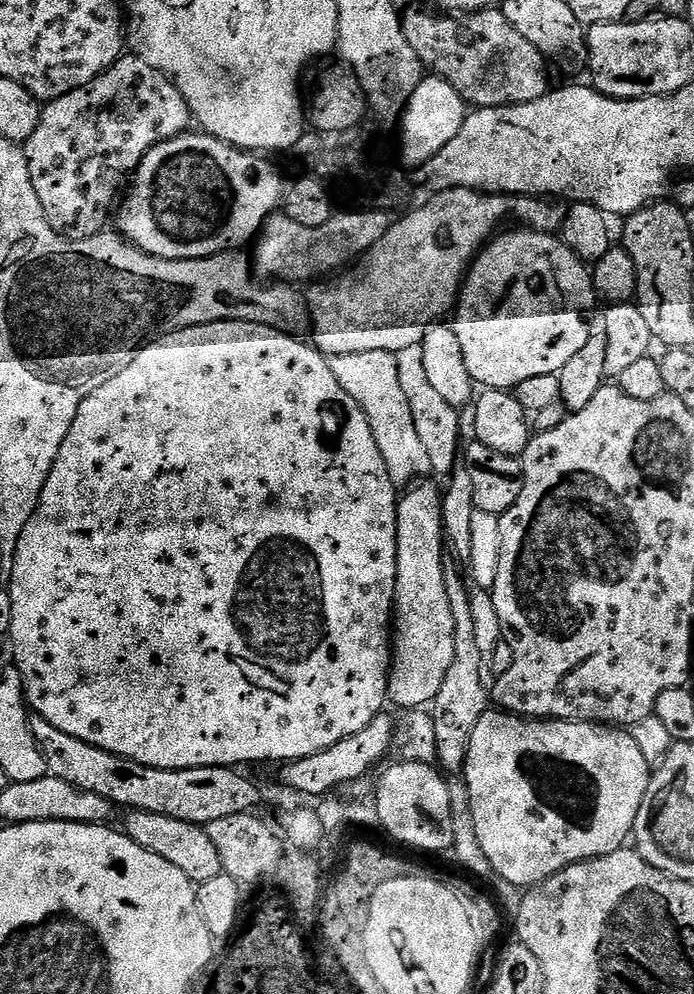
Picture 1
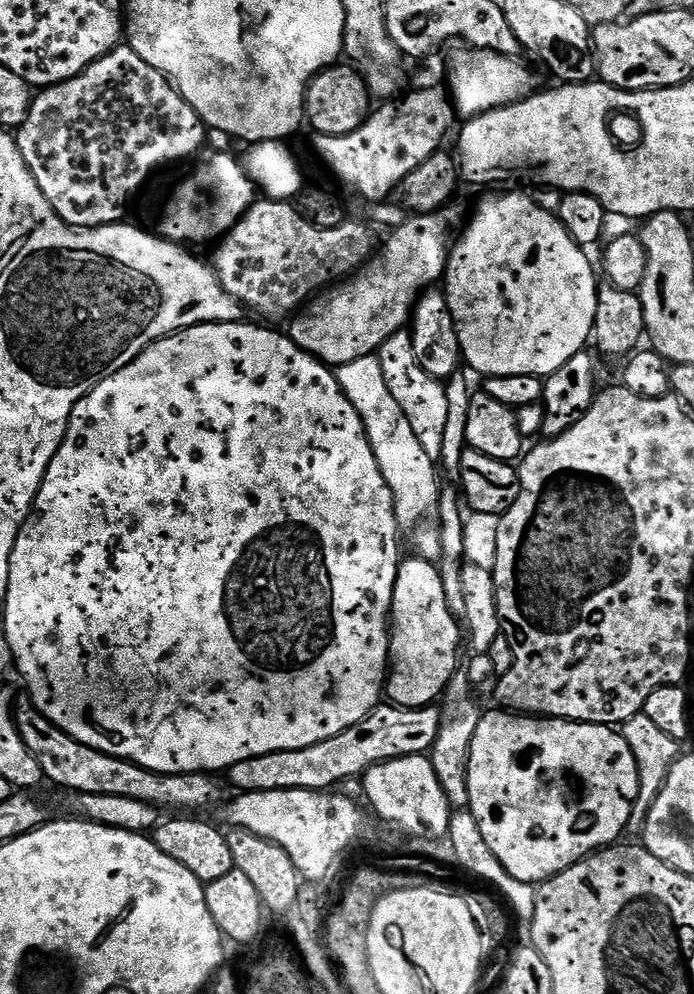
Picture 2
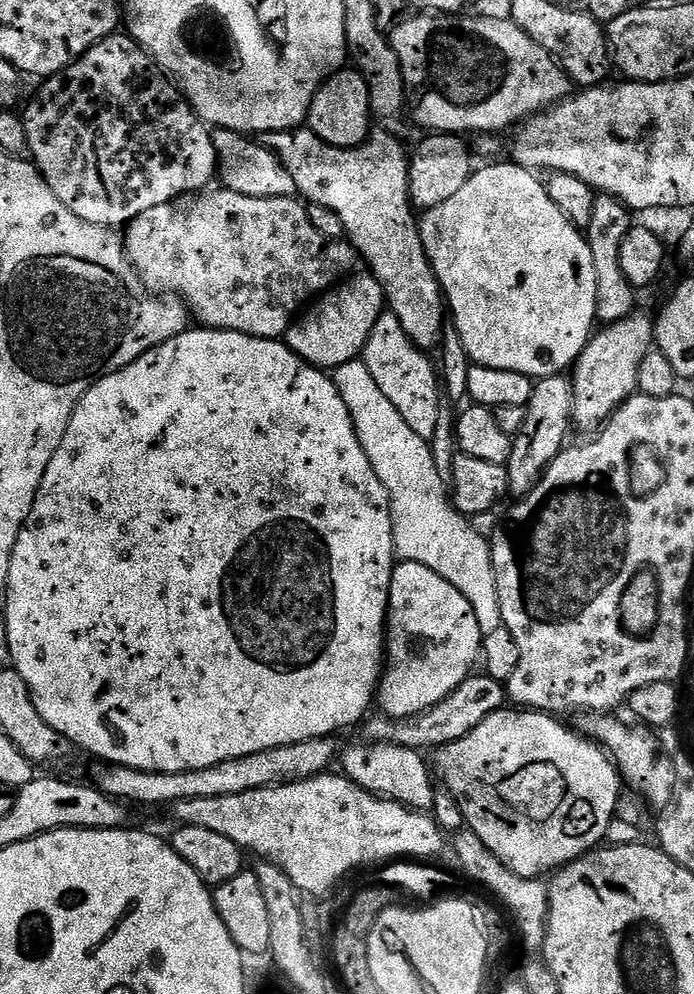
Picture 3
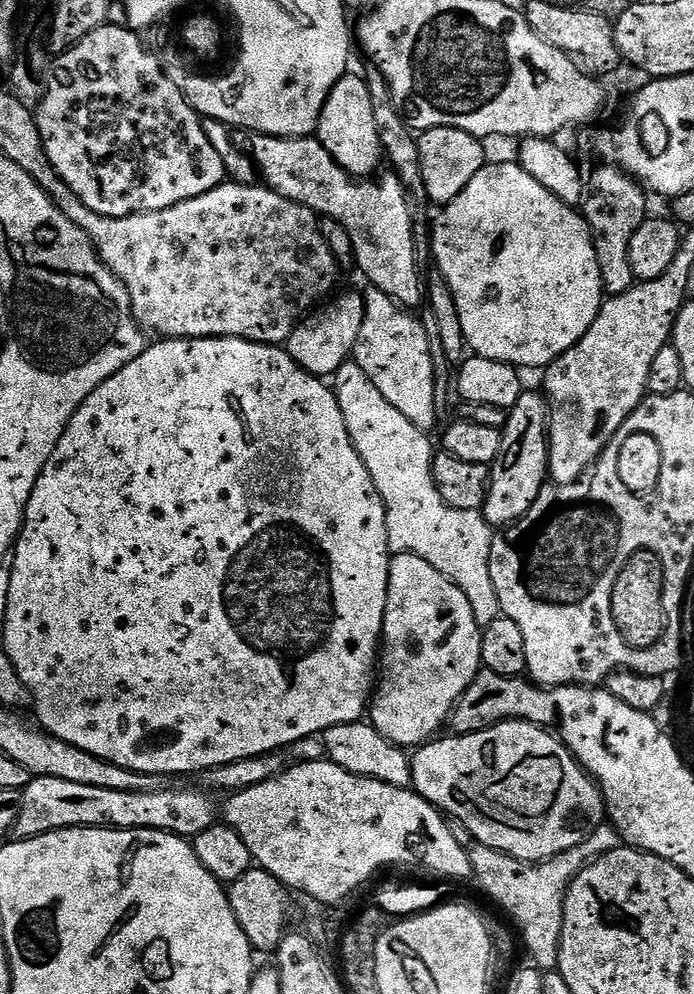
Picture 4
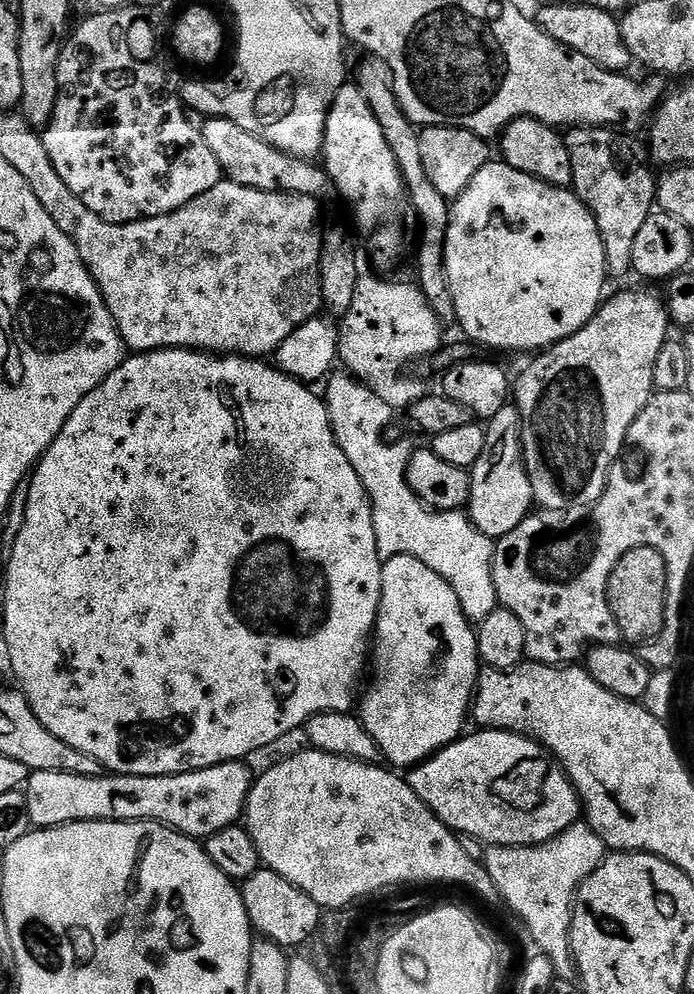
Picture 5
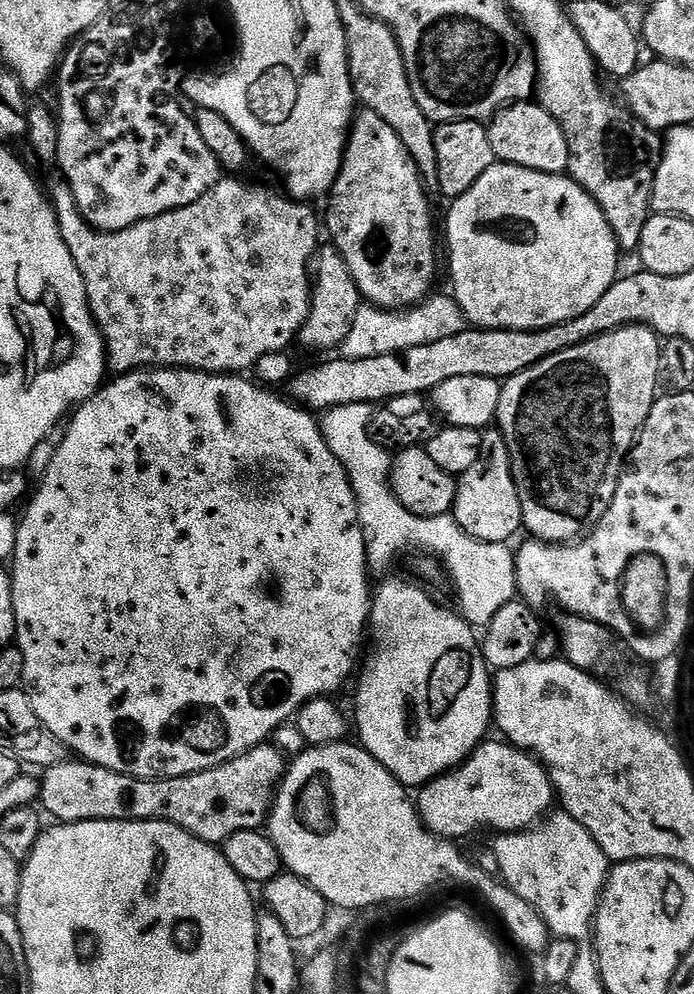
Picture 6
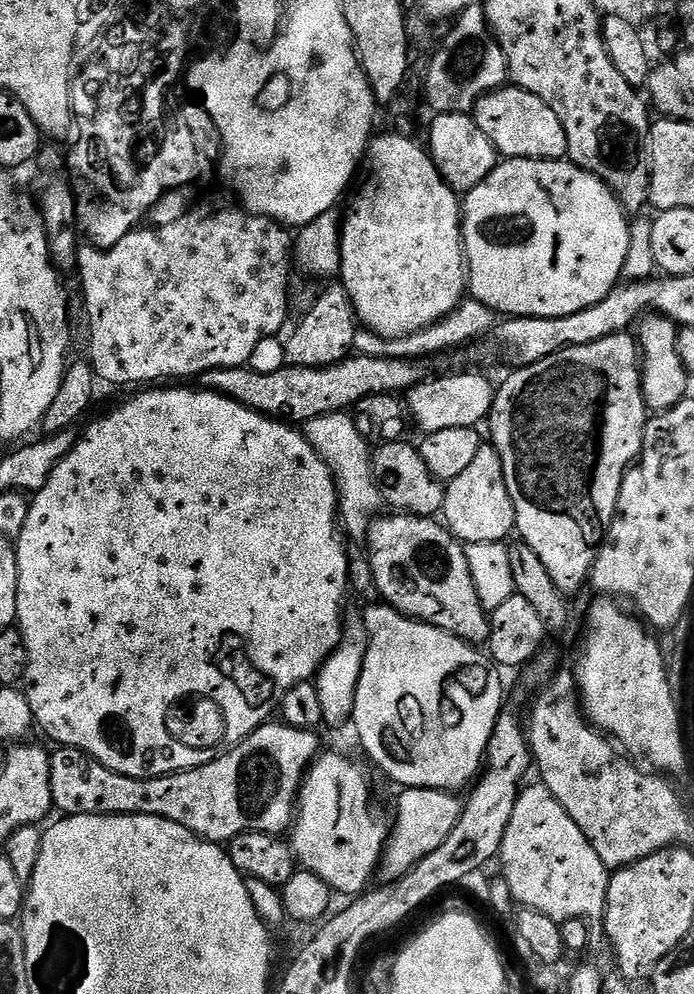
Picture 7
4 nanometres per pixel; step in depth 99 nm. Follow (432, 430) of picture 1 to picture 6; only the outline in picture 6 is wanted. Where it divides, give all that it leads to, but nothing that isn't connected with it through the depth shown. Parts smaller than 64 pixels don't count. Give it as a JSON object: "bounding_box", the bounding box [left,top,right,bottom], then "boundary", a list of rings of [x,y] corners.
{"bounding_box":[338,294,466,360],"boundary":[[[448,294],[436,295],[429,295],[419,304],[413,304],[411,308],[399,310],[377,308],[375,304],[367,302],[361,303],[358,314],[354,314],[354,322],[350,325],[350,334],[346,334],[346,342],[342,342],[338,350],[339,355],[346,360],[395,356],[408,352],[411,348],[438,342],[441,338],[451,338],[453,334],[462,334],[466,321],[458,302]]]}

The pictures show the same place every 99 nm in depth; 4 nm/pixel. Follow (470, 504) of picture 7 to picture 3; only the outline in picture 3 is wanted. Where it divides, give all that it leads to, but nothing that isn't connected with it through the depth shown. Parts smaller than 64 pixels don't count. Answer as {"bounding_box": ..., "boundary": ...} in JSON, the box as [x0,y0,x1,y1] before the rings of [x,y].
{"bounding_box":[506,375,572,498],"boundary":[[[567,375],[542,376],[532,385],[529,402],[524,409],[526,422],[512,442],[512,453],[506,465],[508,491],[516,498],[523,498],[542,478],[554,457],[564,451],[568,428],[572,423],[572,381]]]}

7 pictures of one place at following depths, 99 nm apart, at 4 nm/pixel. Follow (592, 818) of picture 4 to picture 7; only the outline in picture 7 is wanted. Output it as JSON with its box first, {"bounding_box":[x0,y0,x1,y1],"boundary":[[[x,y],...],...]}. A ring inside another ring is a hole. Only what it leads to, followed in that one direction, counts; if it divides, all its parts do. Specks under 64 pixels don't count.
{"bounding_box":[378,788,464,882],"boundary":[[[406,788],[399,793],[400,805],[396,808],[396,824],[391,825],[384,855],[380,857],[378,876],[381,881],[391,882],[400,880],[426,854],[434,854],[446,838],[450,838],[450,830],[458,826],[458,818],[464,810],[459,795],[434,790],[433,788]],[[460,799],[460,800],[459,800]]]}

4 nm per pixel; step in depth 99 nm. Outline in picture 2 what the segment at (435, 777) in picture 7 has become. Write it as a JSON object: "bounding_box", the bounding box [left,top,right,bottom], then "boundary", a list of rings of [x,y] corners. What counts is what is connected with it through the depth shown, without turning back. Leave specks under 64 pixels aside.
{"bounding_box":[386,559,462,708],"boundary":[[[401,559],[394,586],[390,613],[390,667],[386,677],[386,696],[391,703],[399,704],[401,708],[426,708],[435,705],[443,697],[445,688],[458,671],[456,659],[460,656],[460,644],[462,648],[462,624],[447,608],[439,567],[430,560],[411,559]]]}

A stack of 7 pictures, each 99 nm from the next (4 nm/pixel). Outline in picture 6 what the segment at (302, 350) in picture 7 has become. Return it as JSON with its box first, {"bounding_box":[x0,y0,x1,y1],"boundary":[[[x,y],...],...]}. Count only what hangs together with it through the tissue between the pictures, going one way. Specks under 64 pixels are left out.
{"bounding_box":[299,242,362,353],"boundary":[[[331,242],[325,243],[319,249],[310,295],[312,305],[306,322],[300,327],[299,343],[304,343],[308,352],[335,353],[342,346],[342,342],[346,342],[346,334],[350,334],[350,325],[354,322],[354,314],[358,314],[362,297],[358,290],[358,282],[354,282],[354,274],[350,274],[350,266],[346,266],[346,258],[342,258],[342,254]]]}

